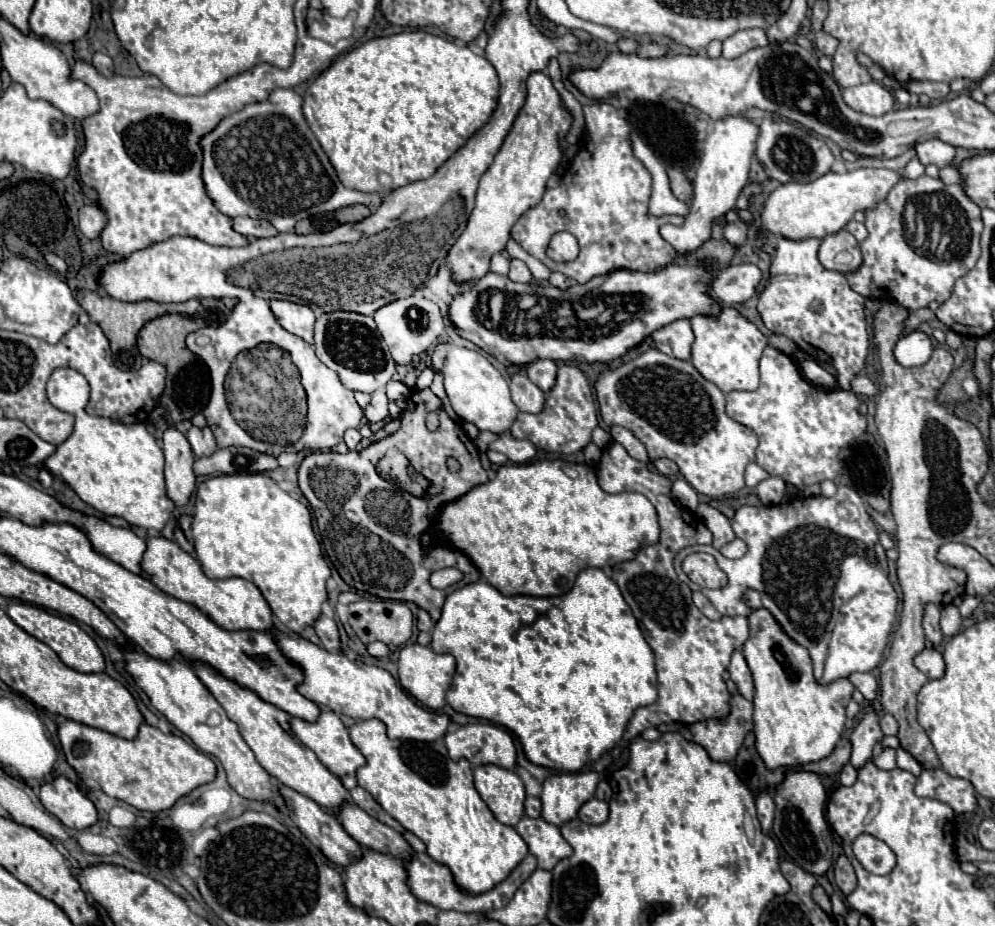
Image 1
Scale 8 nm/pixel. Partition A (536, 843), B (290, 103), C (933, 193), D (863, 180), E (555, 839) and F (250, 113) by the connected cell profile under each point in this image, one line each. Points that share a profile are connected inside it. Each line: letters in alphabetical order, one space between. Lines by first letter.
A E
B F
C
D

